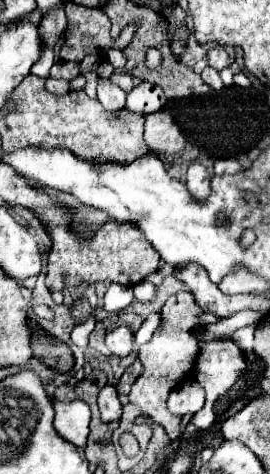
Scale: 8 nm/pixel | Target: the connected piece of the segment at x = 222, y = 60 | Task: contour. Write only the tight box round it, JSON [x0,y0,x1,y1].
[207,44,229,70]

